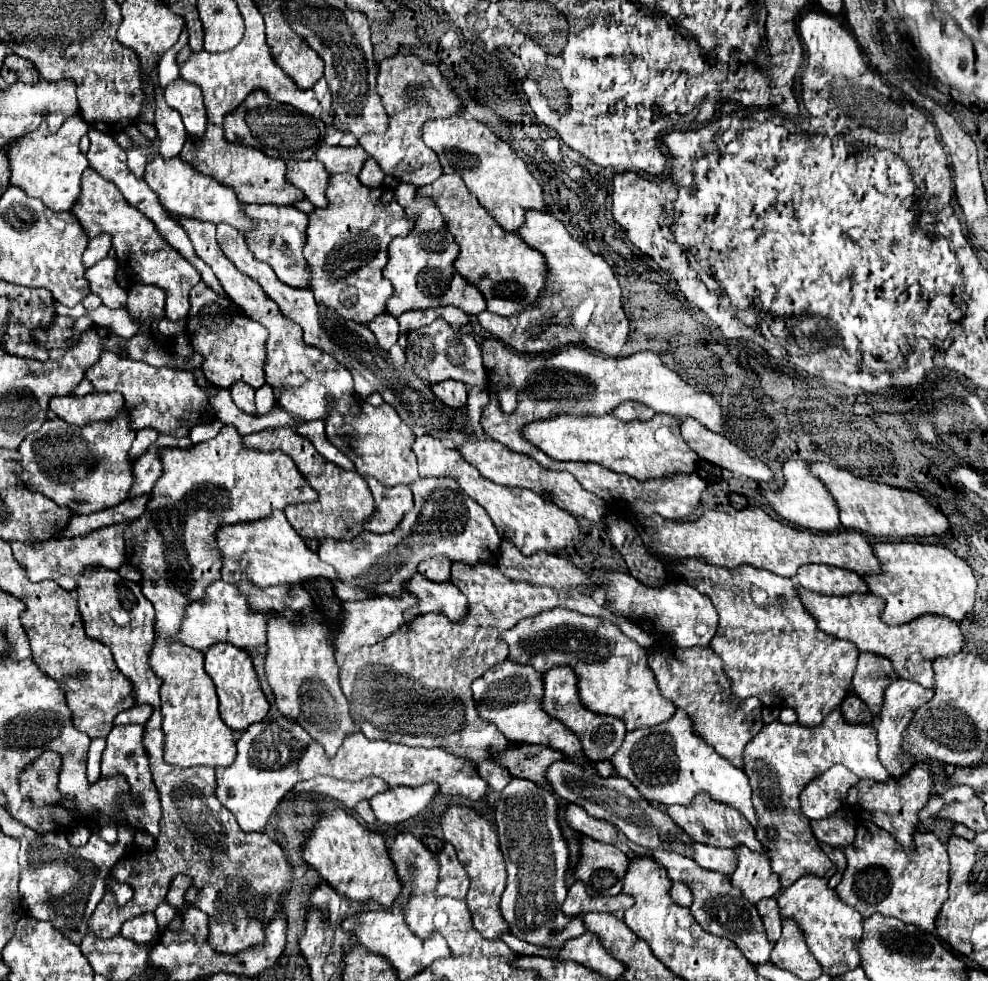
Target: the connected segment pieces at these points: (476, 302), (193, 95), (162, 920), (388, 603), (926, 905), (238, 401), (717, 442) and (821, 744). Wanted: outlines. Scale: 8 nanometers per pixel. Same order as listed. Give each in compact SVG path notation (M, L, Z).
M398 182L394 194L408 214L418 216L418 222L410 236L394 238L394 242L390 242L390 258L384 268L384 278L392 282L396 292L390 298L386 312L392 316L400 316L408 310L426 310L438 306L458 306L470 316L484 312L486 300L478 286L470 284L454 268L454 260L458 258L460 248L454 236L448 232L446 218L442 216L434 200L430 196L420 196L418 186L408 182Z
M182 78L174 80L166 88L166 102L170 108L178 110L188 134L202 136L206 132L206 108L202 102L202 92L198 86L190 86L182 82Z
M164 900L164 902L162 902L162 904L160 904L156 910L154 910L158 926L160 926L160 928L164 928L164 926L166 926L166 924L168 924L168 922L170 922L174 916L176 916L176 912L178 912L178 910L176 910L174 906L170 906L170 904Z
M402 586L402 592L400 596L370 596L370 598L364 598L364 600L358 600L358 602L344 602L344 626L340 626L338 632L332 632L330 636L330 642L334 644L336 652L340 654L348 654L352 650L358 650L362 646L372 646L384 638L388 638L390 634L394 634L402 624L404 624L404 618L402 618L402 612L414 604L418 604L418 596L412 594L408 588Z
M858 824L854 844L844 848L848 866L842 882L836 886L838 896L864 918L870 918L872 914L894 916L920 930L934 932L940 908L948 898L948 852L932 832L916 832L914 840L916 858L910 860L898 850L898 844L886 830L878 826L868 830L864 824Z
M236 382L234 386L230 386L230 396L232 396L232 402L248 412L248 414L254 414L254 388L252 386L246 386L244 382Z
M692 418L682 420L680 430L682 430L682 438L686 440L686 444L696 454L700 454L700 458L704 458L724 470L730 470L734 474L748 476L756 482L774 480L774 472L762 460L748 456L742 448L732 444L728 438L710 432L708 428L700 426Z
M840 708L830 710L830 714L812 728L800 724L782 724L778 720L764 724L744 750L744 772L750 778L752 802L758 814L756 836L762 846L766 846L772 870L780 876L782 888L806 874L830 878L836 872L832 860L818 846L810 830L810 820L802 814L798 800L802 788L834 764L846 766L858 778L870 778L878 782L890 778L878 758L876 730L872 726L846 722L840 714Z

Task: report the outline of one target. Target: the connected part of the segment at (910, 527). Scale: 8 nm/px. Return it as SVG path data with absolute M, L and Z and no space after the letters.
M812 464L812 474L822 478L822 482L826 482L826 488L834 494L834 500L838 502L838 508L840 508L842 526L848 530L858 530L862 534L884 536L884 538L944 536L950 530L948 518L944 516L944 512L936 508L922 494L856 478L848 470L842 470L832 464Z

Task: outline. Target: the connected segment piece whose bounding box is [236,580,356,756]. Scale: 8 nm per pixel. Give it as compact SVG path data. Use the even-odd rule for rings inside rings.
M240 580L238 592L248 600L256 612L266 612L268 624L268 652L266 652L266 678L276 696L282 716L298 722L316 742L320 742L328 756L334 756L342 738L356 730L350 714L348 700L338 684L338 664L334 650L326 640L326 630L312 614L312 596L302 586L270 586L258 588L248 580Z

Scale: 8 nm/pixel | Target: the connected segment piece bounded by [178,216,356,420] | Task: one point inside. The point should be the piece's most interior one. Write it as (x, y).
(302, 377)

